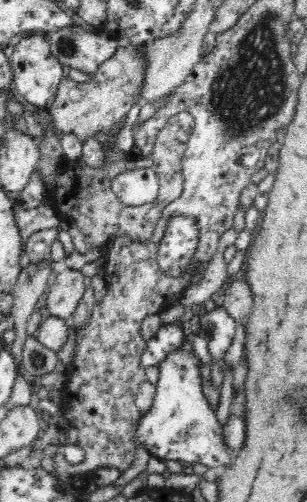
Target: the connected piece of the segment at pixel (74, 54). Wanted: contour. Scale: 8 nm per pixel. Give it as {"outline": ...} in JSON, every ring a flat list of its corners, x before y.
{"outline":[[80,26,61,28,56,33,44,33,51,53,63,66,78,70,92,79,100,64,106,62,115,50,123,44,109,34,97,35]]}

